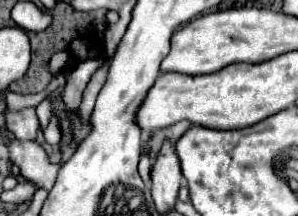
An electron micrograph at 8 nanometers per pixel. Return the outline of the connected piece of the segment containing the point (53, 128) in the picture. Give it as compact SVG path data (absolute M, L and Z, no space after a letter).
M56 115L50 117L50 123L46 125L46 129L42 131L44 133L44 139L48 145L58 145L60 143L60 137L62 137L62 131L60 131L60 121Z

